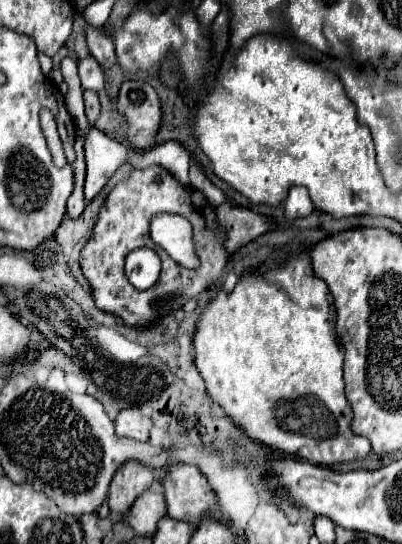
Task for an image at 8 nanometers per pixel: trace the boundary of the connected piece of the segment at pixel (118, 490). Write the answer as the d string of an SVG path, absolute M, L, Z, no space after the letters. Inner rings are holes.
M127 460L125 464L121 464L109 484L111 512L123 514L131 506L131 500L135 500L139 492L145 492L153 484L153 480L155 480L155 470L151 470L149 466L137 460Z

